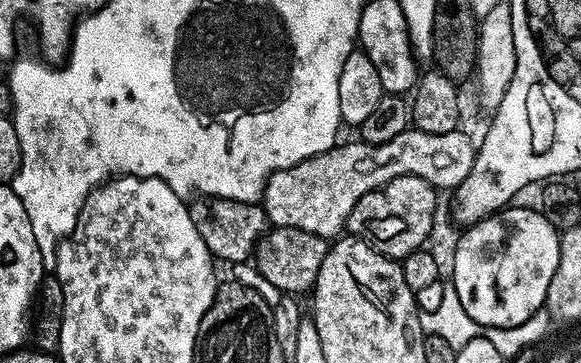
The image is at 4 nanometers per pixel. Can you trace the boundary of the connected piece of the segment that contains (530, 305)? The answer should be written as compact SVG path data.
M506 207L488 220L472 225L473 237L466 244L459 245L453 256L452 287L458 289L459 300L463 302L467 314L471 314L471 318L482 329L489 328L485 330L519 327L531 319L548 301L549 287L555 278L557 267L561 265L563 240L557 237L560 236L558 229L536 207L517 207Z

